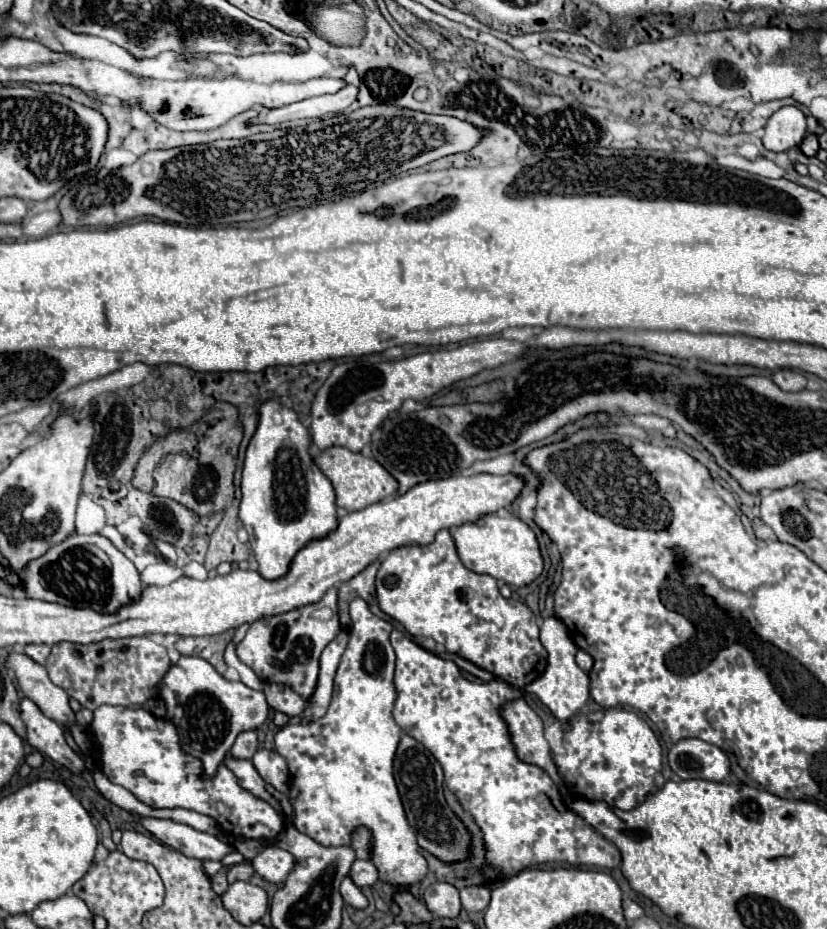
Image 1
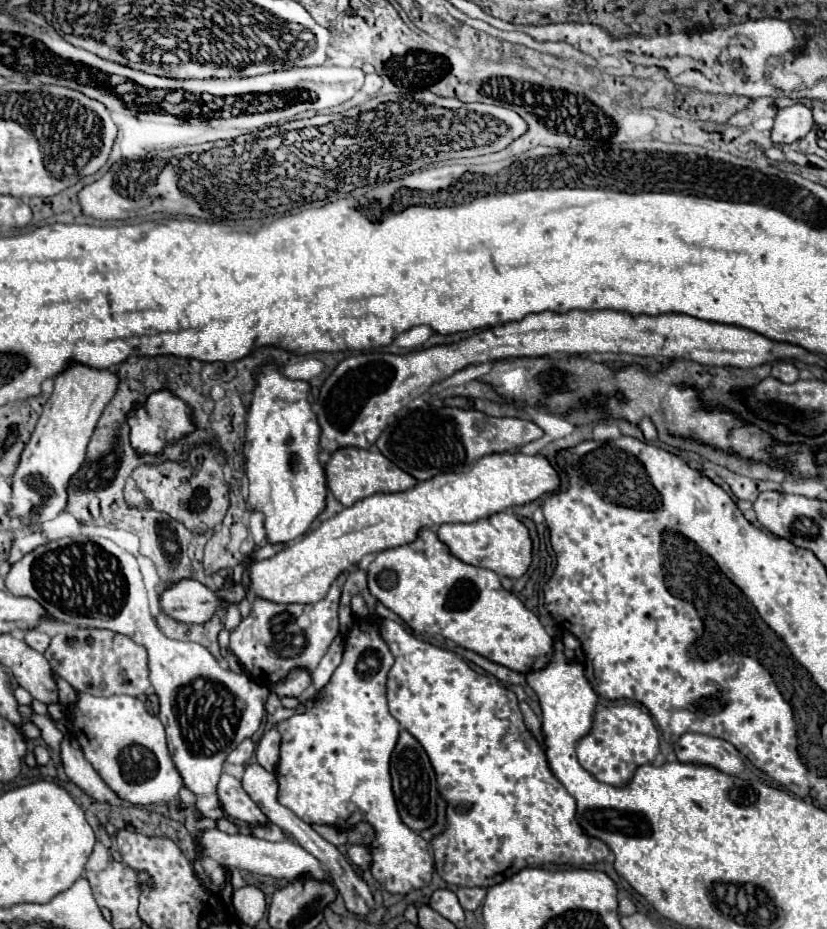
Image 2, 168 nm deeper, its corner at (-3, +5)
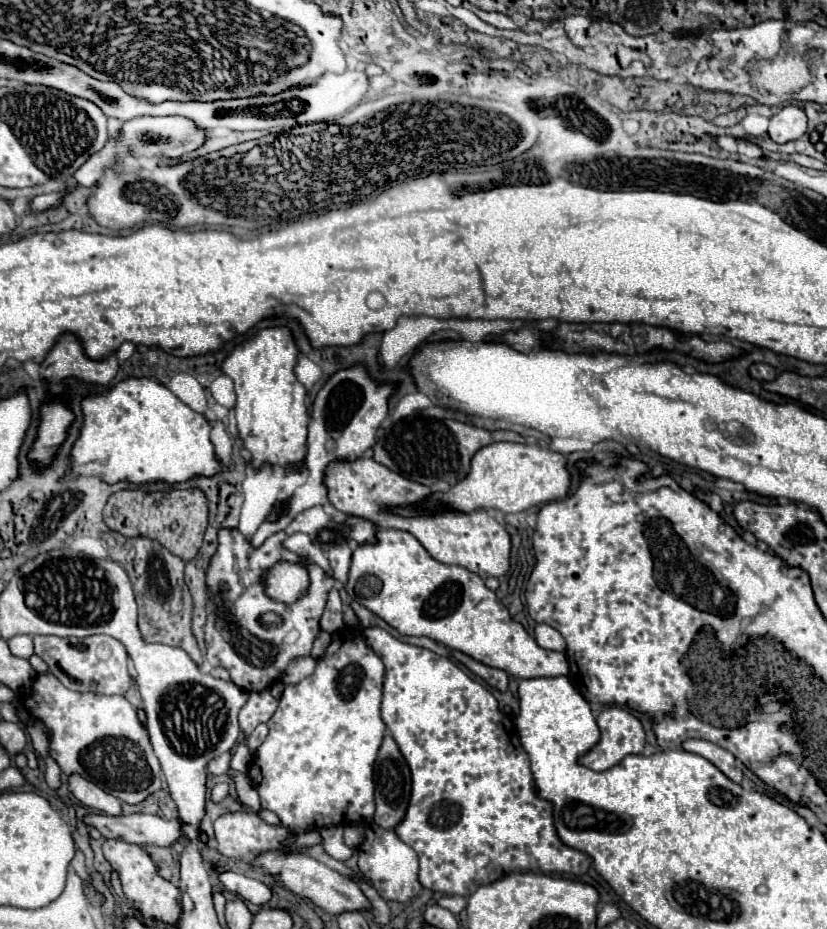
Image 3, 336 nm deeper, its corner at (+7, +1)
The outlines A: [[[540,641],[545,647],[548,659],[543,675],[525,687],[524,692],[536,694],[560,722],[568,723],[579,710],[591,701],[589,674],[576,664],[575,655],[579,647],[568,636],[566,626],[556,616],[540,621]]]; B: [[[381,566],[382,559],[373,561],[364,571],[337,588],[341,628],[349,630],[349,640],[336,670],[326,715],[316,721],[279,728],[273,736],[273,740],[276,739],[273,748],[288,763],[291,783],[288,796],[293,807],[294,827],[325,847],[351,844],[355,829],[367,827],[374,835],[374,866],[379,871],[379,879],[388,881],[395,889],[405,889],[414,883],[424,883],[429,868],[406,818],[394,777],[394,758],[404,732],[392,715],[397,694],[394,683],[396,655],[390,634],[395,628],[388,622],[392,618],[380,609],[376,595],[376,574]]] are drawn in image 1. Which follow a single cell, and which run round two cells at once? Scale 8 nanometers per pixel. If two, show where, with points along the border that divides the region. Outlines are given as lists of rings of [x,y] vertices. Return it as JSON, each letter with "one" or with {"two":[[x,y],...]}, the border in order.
{"A":"one","B":{"two":[[387,621],[375,614],[360,597],[355,597],[348,606],[349,629]]}}

